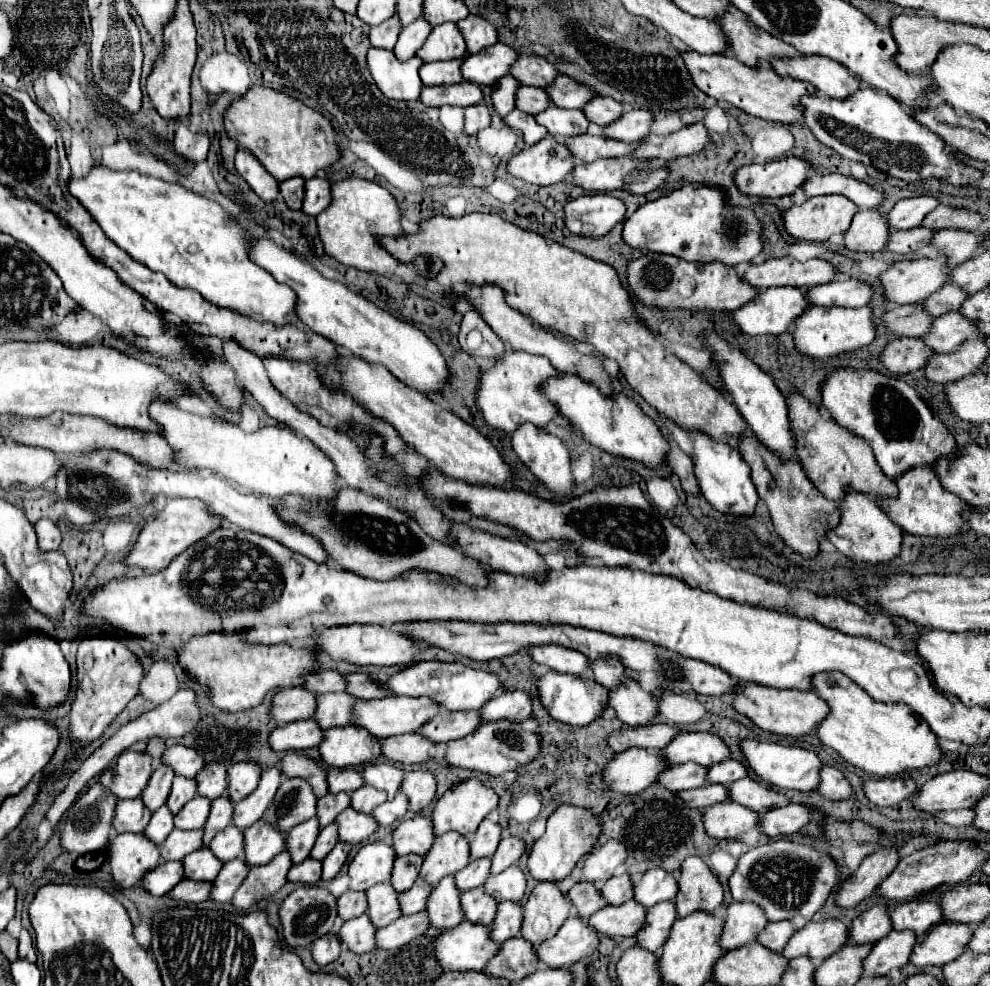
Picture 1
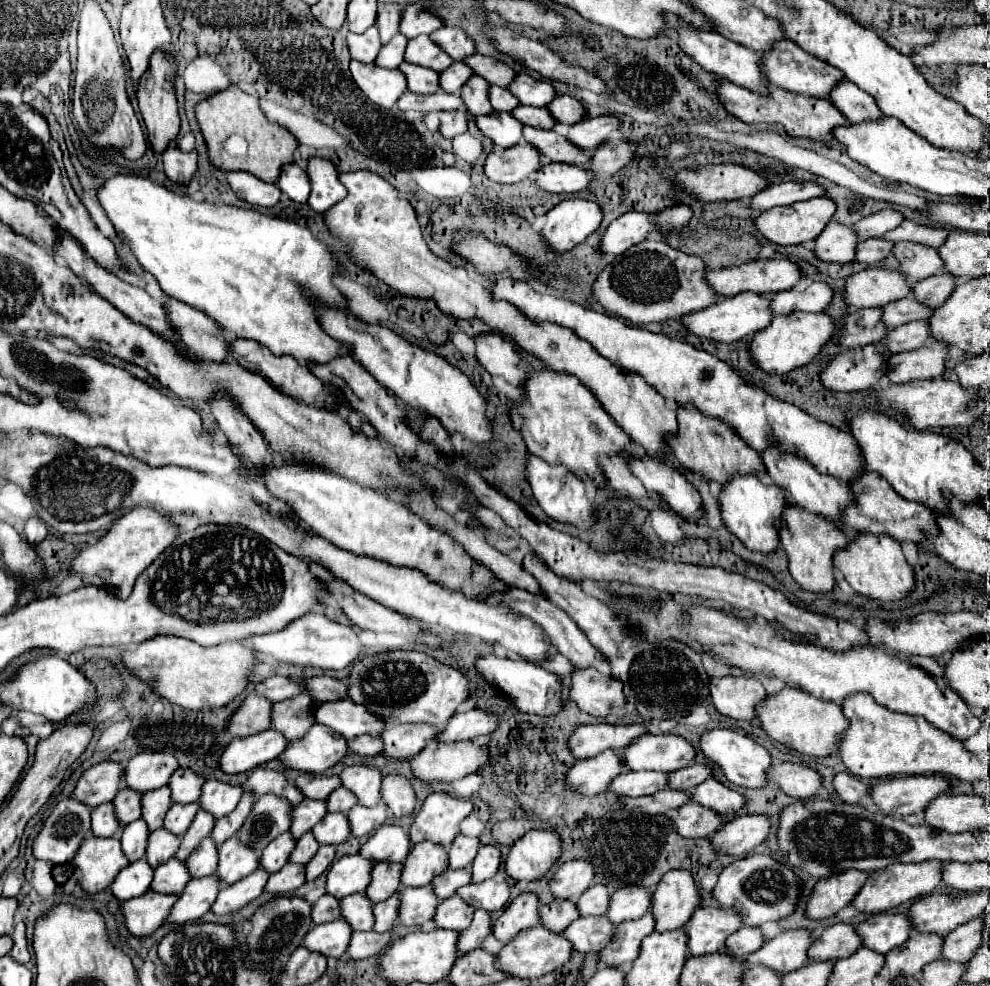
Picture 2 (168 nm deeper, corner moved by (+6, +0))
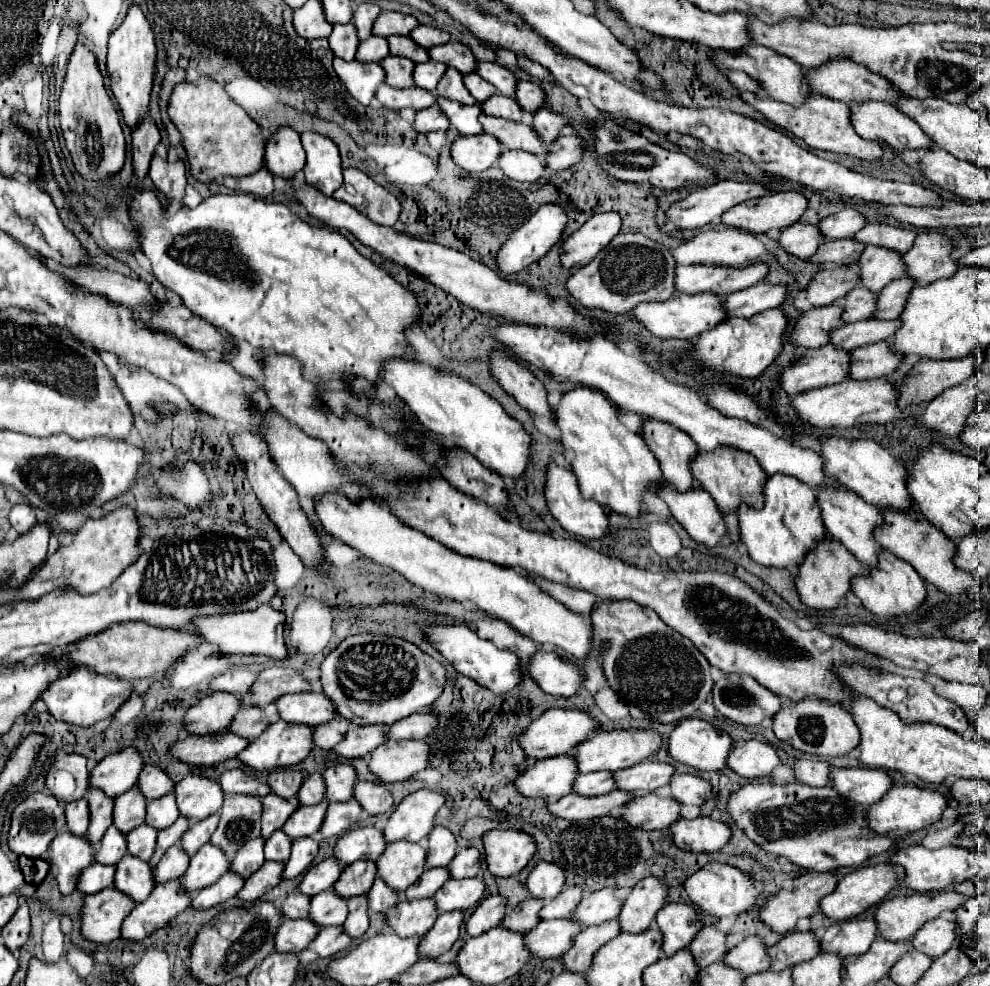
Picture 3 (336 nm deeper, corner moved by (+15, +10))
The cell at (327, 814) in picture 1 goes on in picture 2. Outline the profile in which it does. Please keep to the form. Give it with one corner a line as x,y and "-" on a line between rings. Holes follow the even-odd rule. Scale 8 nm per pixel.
303,799
299,805
291,809
291,827
289,827
291,837
297,841
303,833
311,831
313,825
317,825
323,815
325,815
325,801

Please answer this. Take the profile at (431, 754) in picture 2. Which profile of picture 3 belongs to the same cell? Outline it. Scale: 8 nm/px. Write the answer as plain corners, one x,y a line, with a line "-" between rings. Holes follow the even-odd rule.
388,739
384,745
370,753
370,771
384,783
404,781
412,775
428,769
430,751
426,741
394,741

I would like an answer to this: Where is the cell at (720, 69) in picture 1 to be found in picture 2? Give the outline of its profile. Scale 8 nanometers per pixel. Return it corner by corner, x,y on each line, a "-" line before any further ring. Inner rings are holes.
723,79
719,83
719,97
725,109
745,123
781,125
789,137
805,137
805,139
821,141
825,145
835,143
833,129
837,125
849,125
843,113
835,105
831,105
831,101
813,99
809,95
793,95
791,91
781,91
775,85
773,85
773,95
769,95
769,99
761,99
761,95
753,95
753,91
745,91
745,87
737,87
735,83

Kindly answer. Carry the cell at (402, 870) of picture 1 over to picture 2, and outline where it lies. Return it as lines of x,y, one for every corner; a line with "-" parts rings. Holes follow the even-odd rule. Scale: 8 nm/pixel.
375,863
371,871
371,883
365,889
365,895
371,903
385,901
399,889
401,863

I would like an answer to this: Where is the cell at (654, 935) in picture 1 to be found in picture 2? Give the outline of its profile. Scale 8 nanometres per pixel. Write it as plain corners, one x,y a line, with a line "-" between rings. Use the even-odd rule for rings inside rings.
645,913
641,919
621,923
605,949
599,951
599,963
603,967
625,967
631,963
639,951
641,939
653,931
653,917

